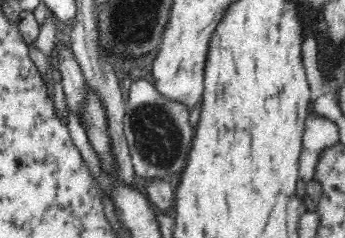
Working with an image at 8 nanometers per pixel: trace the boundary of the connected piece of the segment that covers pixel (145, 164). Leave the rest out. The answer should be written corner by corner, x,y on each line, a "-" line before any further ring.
138,79
128,88
123,131
135,174
144,178
174,178
188,162
195,127
188,121
188,109
182,103
164,99
146,79

